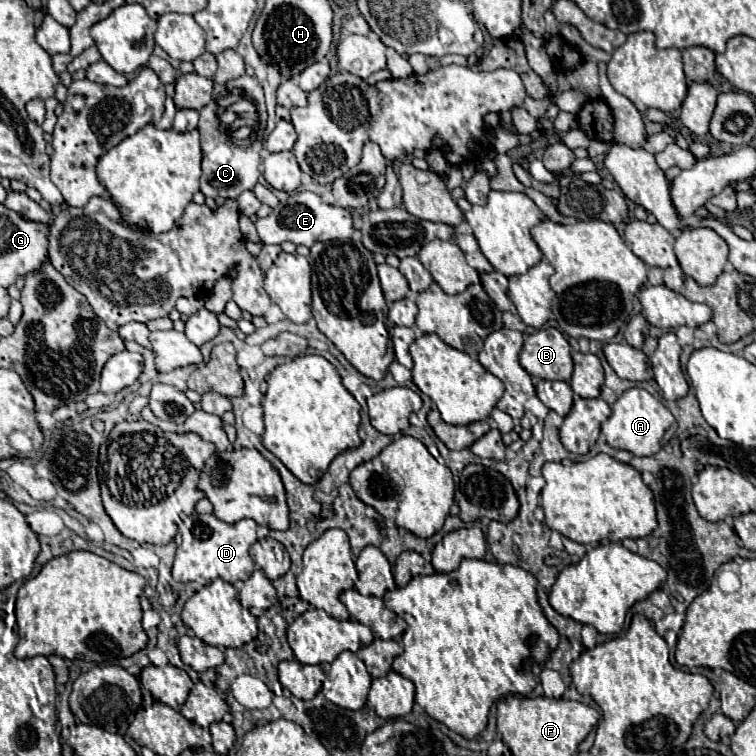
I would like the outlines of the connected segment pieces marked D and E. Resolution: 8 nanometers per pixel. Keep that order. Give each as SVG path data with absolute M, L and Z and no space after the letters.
M192 513L184 519L180 525L180 535L182 543L176 551L176 559L172 565L172 577L176 581L196 581L202 585L212 583L216 577L236 583L236 581L246 581L250 573L254 571L254 561L248 555L248 549L256 541L256 521L252 519L240 519L236 523L226 523L220 521L216 515L206 513Z
M302 191L302 193L292 193L286 199L286 203L280 203L278 207L274 207L268 217L258 219L256 229L258 229L262 243L280 245L284 241L290 241L294 245L312 247L312 243L316 243L316 241L350 239L354 235L354 219L348 209L328 205L320 199L320 195L310 193L310 191Z

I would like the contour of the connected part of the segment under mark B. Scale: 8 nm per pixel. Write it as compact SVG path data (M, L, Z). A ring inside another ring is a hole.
M554 327L538 329L528 335L518 359L520 365L538 379L568 381L572 375L570 345Z

